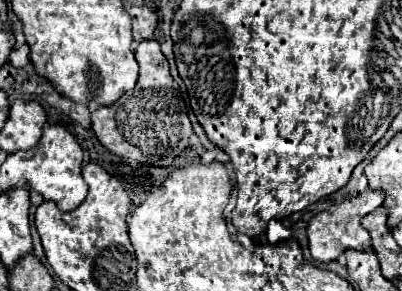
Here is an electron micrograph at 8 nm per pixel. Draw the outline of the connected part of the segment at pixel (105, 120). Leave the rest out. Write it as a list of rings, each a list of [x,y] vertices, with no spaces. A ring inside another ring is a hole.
[[[142,40],[136,46],[136,60],[140,64],[140,78],[136,86],[114,104],[94,110],[92,130],[100,144],[114,154],[126,156],[140,164],[170,166],[172,160],[190,144],[192,124],[186,104],[156,40]]]

